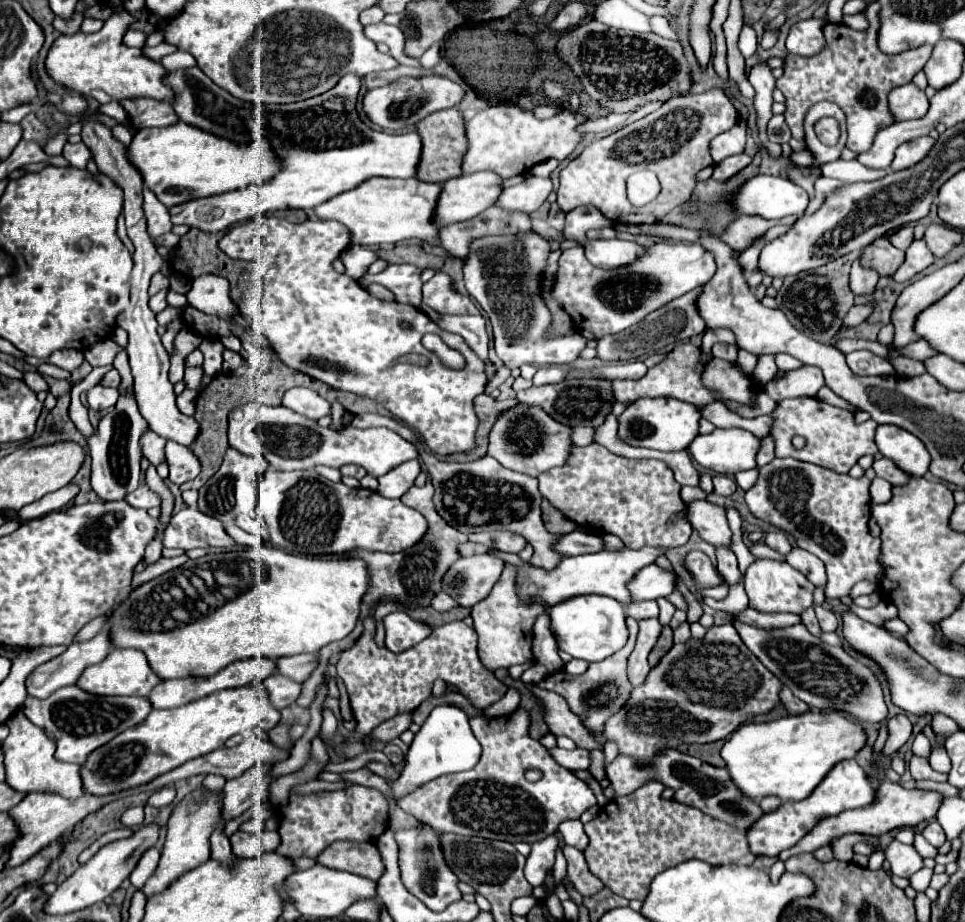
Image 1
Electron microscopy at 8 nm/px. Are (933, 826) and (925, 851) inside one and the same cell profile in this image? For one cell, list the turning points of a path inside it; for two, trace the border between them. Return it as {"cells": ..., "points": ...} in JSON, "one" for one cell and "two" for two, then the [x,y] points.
{"cells":"two","points":[[920,835],[924,836],[934,847],[938,848]]}

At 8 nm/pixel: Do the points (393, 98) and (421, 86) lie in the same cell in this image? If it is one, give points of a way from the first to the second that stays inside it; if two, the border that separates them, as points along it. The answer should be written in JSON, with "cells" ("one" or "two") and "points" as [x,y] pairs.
{"cells":"one","points":[[407,94]]}

